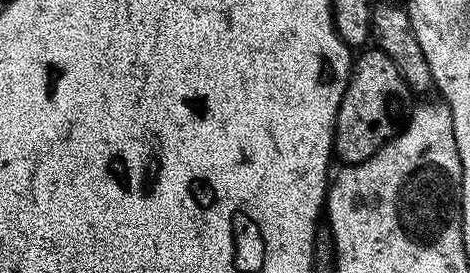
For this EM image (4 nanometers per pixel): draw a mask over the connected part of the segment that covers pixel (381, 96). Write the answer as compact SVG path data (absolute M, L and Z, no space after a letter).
M366 48L359 54L362 55L353 59L350 79L340 100L334 125L334 154L342 164L363 162L376 156L376 152L380 152L380 148L384 148L394 137L394 97L404 90L400 72L396 72L396 64L392 64L382 50Z

